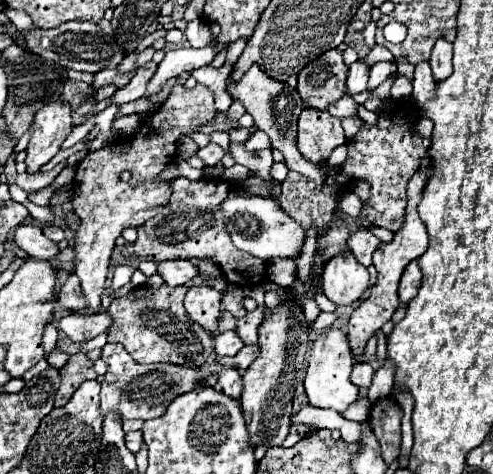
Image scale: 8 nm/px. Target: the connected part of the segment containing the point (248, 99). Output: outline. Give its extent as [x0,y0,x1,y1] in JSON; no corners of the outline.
[226,64,326,186]

